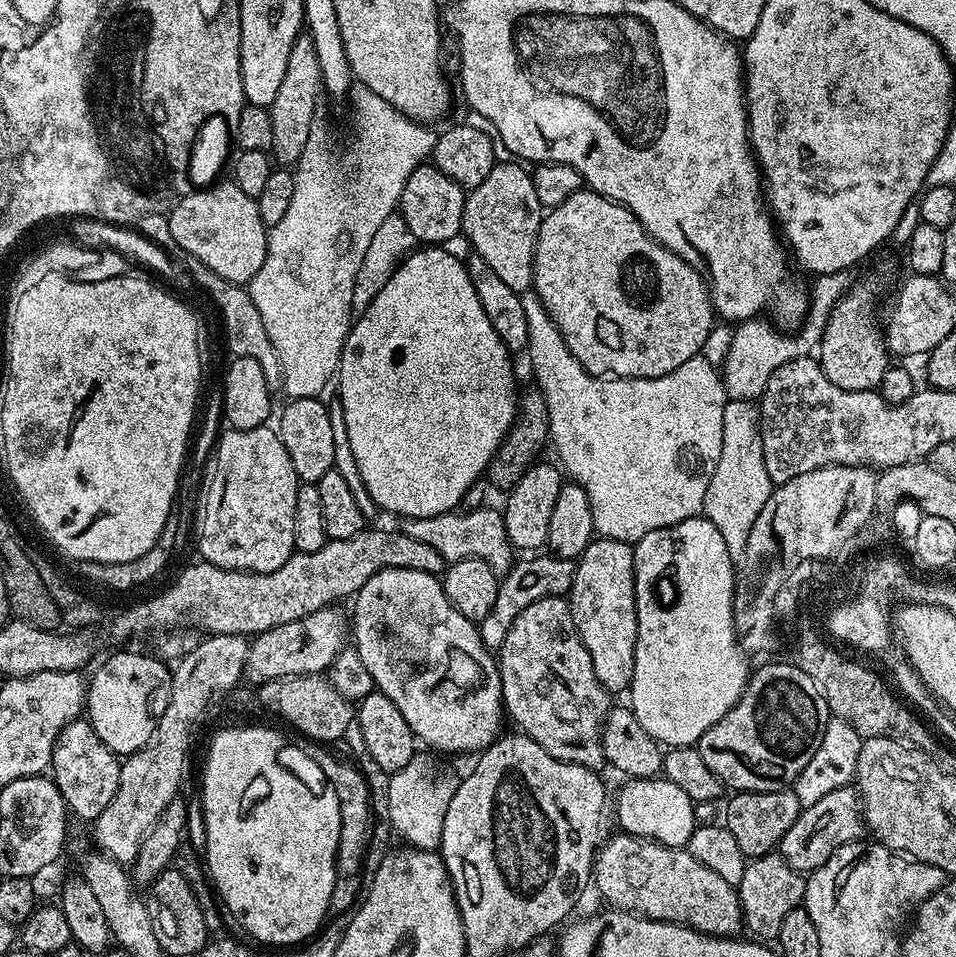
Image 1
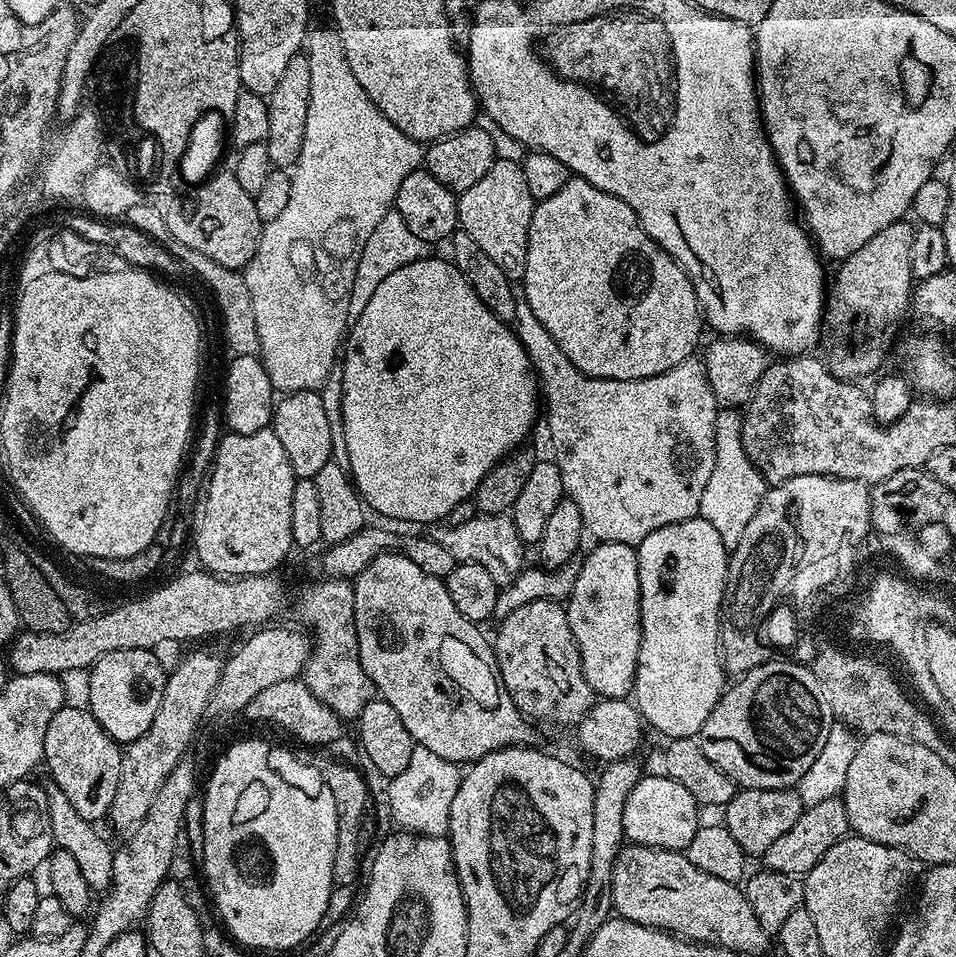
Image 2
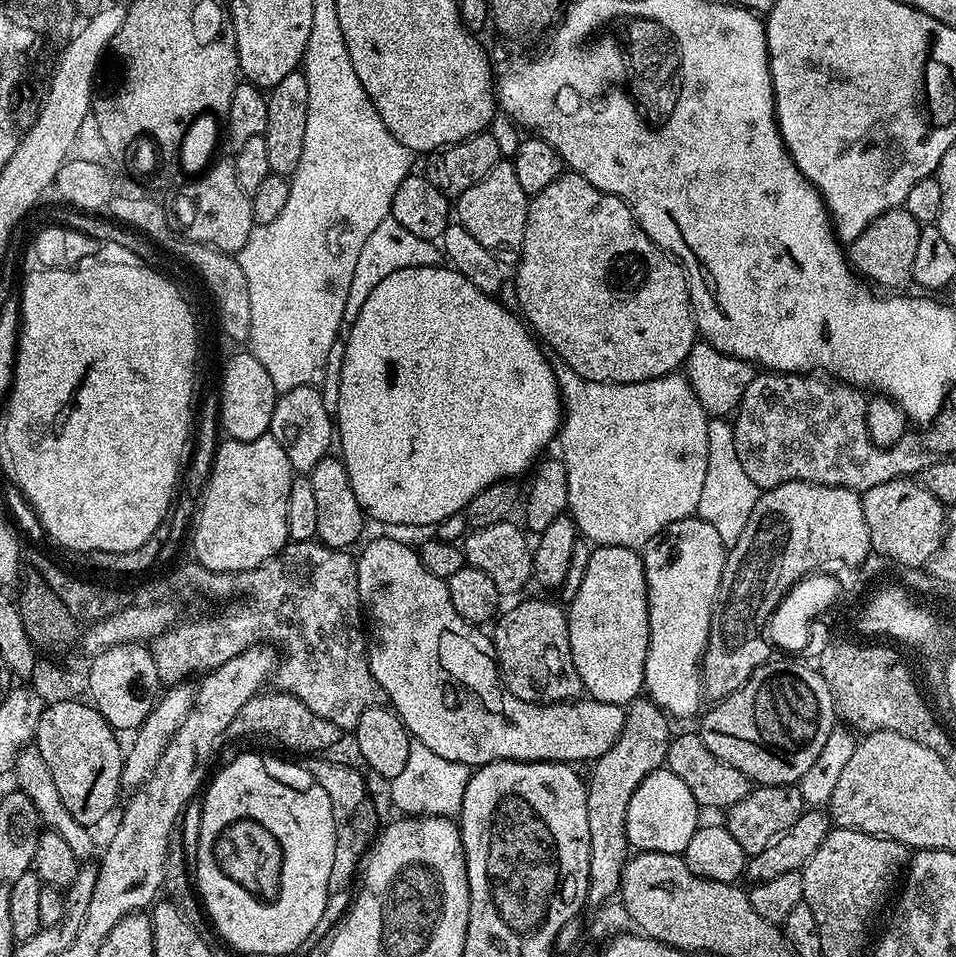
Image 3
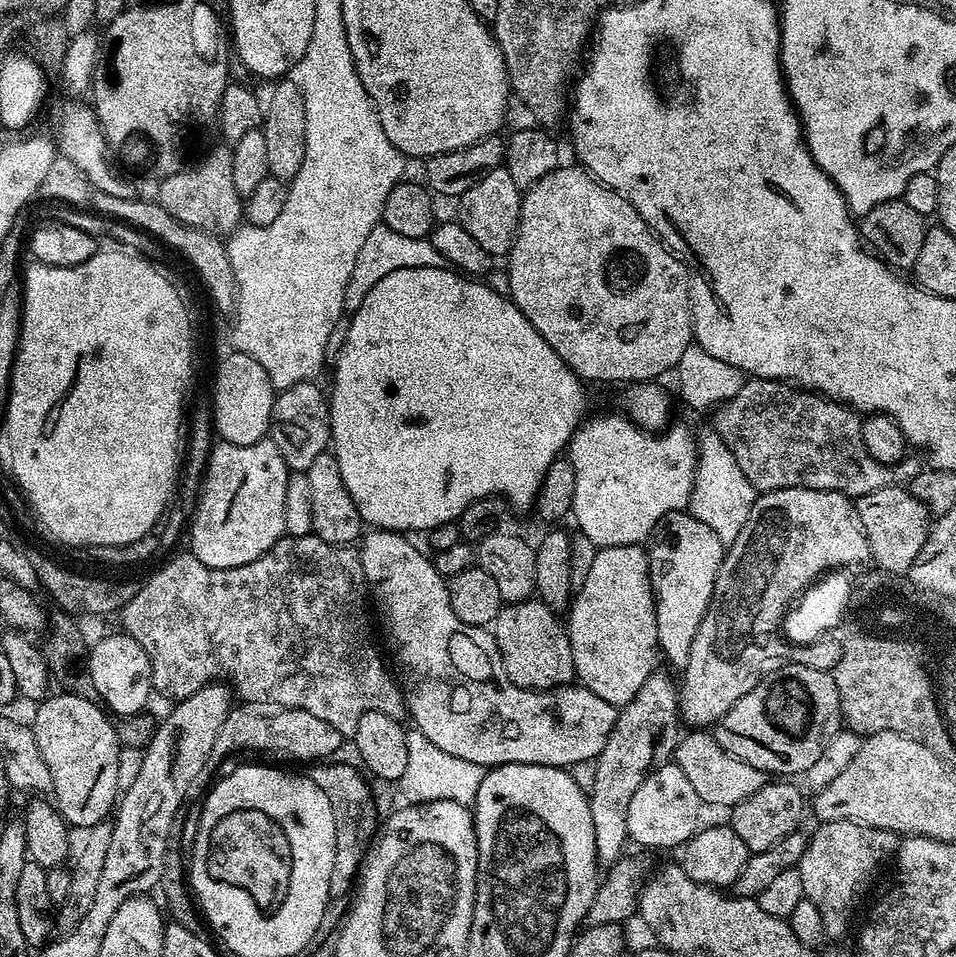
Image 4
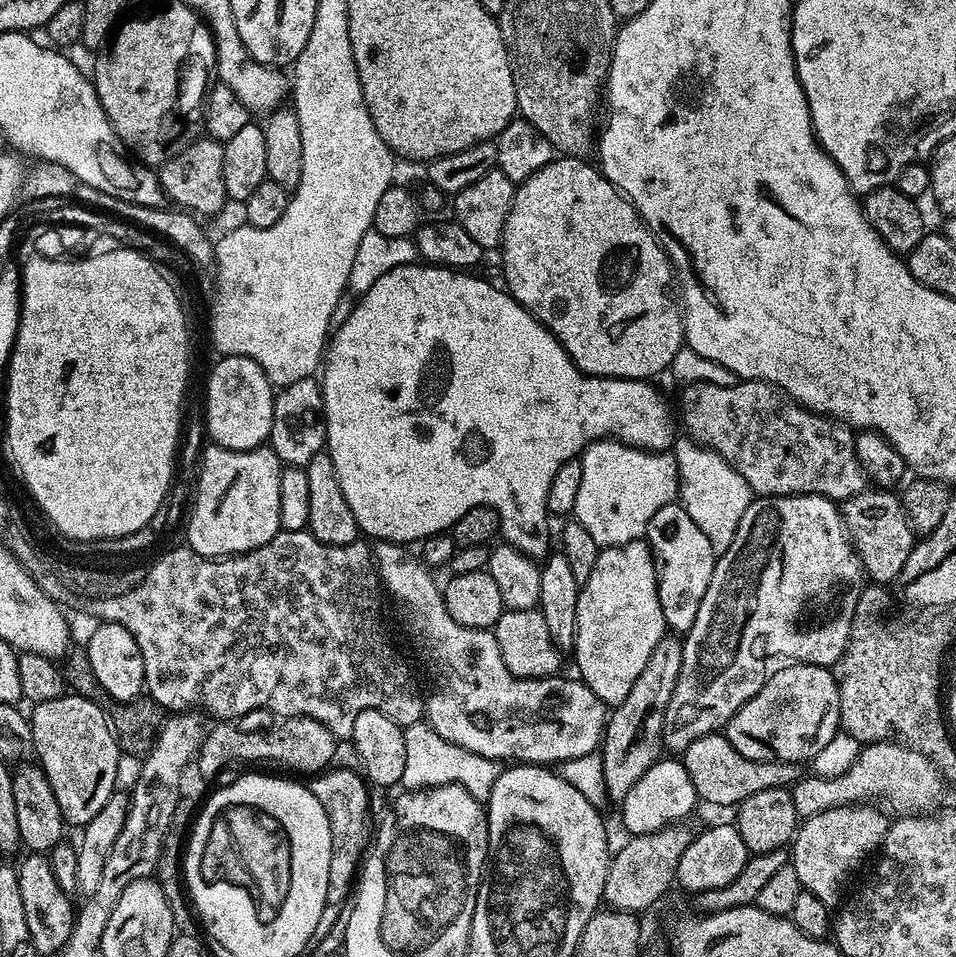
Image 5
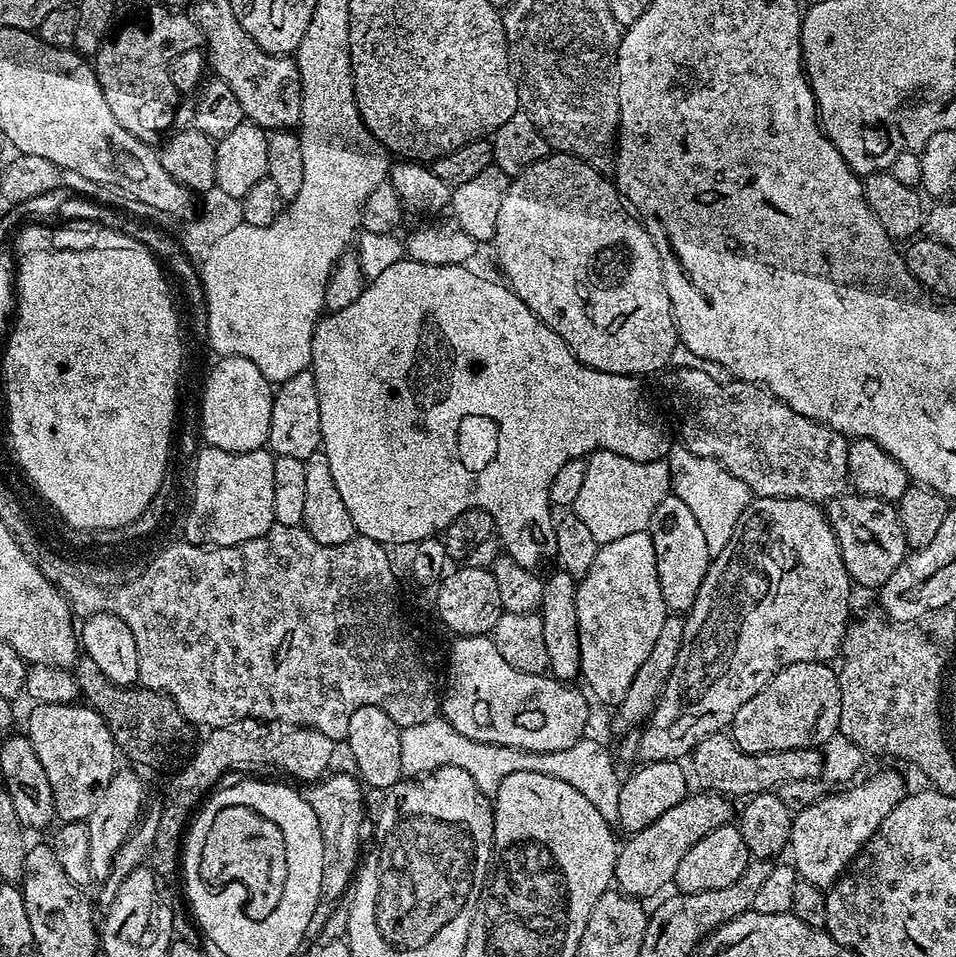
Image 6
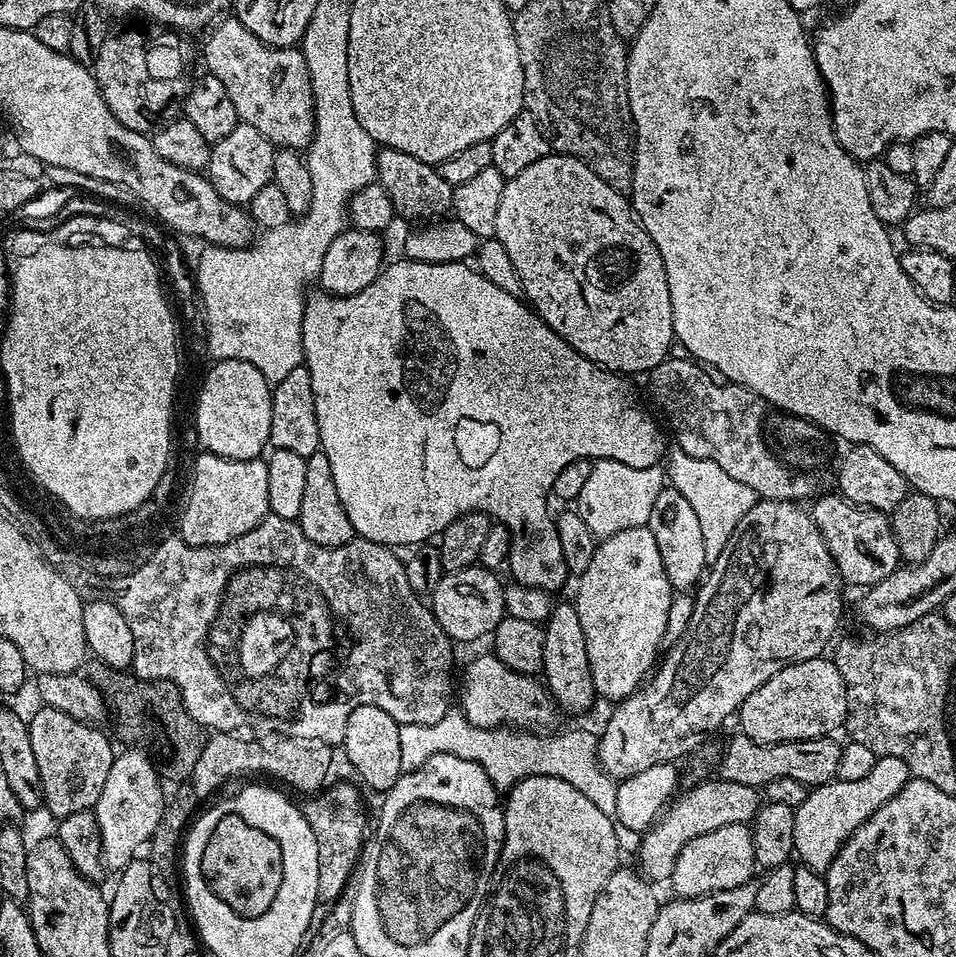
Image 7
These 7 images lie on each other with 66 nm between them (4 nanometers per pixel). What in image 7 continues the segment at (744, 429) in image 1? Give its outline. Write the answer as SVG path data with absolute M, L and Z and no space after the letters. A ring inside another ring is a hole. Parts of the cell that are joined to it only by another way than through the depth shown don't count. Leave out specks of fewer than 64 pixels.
M673 447L666 456L666 480L671 488L678 490L686 502L690 502L690 510L698 518L702 529L702 543L706 550L706 562L709 566L726 550L726 542L730 542L730 534L734 534L734 526L742 522L742 518L754 506L758 499L750 486L742 486L735 478L730 478L718 462L710 462L702 458L694 458L681 448Z

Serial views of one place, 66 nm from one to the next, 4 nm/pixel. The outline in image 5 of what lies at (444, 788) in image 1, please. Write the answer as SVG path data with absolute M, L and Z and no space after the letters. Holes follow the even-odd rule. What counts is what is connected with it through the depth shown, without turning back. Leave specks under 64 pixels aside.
M427 723L411 724L404 729L406 738L406 766L400 784L408 790L437 788L443 784L461 784L476 800L487 801L494 782L502 771L501 765L490 758L482 758L462 746L446 742Z

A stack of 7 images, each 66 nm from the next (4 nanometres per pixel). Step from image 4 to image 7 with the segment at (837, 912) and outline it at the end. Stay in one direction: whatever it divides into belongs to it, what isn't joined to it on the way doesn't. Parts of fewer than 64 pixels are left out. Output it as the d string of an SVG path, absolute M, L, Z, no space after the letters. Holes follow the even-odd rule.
M881 756L876 759L874 766L870 769L870 774L866 778L844 781L842 779L829 780L827 784L817 784L808 793L808 797L802 802L802 806L796 808L794 814L794 853L795 859L801 865L818 873L825 873L834 862L838 850L910 778L910 773L906 762L902 758L893 756Z

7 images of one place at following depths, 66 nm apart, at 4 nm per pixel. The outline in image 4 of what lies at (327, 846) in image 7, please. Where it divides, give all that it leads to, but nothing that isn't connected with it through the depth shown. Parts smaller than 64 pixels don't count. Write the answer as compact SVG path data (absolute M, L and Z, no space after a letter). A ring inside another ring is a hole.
M336 762L313 763L310 778L320 787L322 794L330 798L330 810L334 814L334 870L330 870L328 898L336 902L348 891L348 895L353 891L364 857L378 832L378 813L371 783L367 779L364 781L365 773L359 767L356 769L348 764L332 763Z

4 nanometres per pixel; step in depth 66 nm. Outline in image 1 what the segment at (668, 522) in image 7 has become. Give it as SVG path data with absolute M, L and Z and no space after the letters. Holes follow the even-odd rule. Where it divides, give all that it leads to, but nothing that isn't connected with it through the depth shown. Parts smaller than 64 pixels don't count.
M703 515L692 516L669 528L654 530L650 534L646 534L646 538L639 540L633 547L632 557L634 558L634 590L636 591L638 630L634 646L634 678L630 689L630 695L632 695L630 707L643 729L656 740L657 744L668 748L686 748L695 745L696 741L702 738L702 734L706 734L706 730L710 730L710 726L714 726L714 722L721 720L734 707L740 695L744 693L744 687L748 684L749 657L740 647L740 642L736 638L736 623L732 620L732 599L736 589L734 558L730 554L730 550L726 550L726 542L723 540L722 534L718 534L718 526L714 526L714 522L710 522Z

